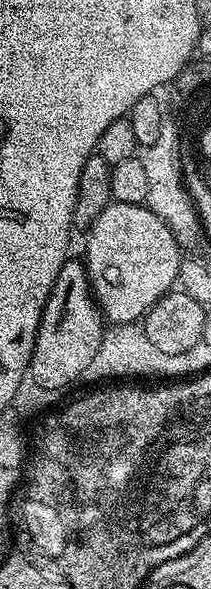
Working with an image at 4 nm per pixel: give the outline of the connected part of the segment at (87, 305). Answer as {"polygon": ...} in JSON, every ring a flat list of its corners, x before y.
{"polygon":[[84,260,65,261,45,304,28,372,45,388,54,391,67,388,72,381,88,374,91,359,95,359,106,332,107,321,93,294,93,282,89,280]]}

